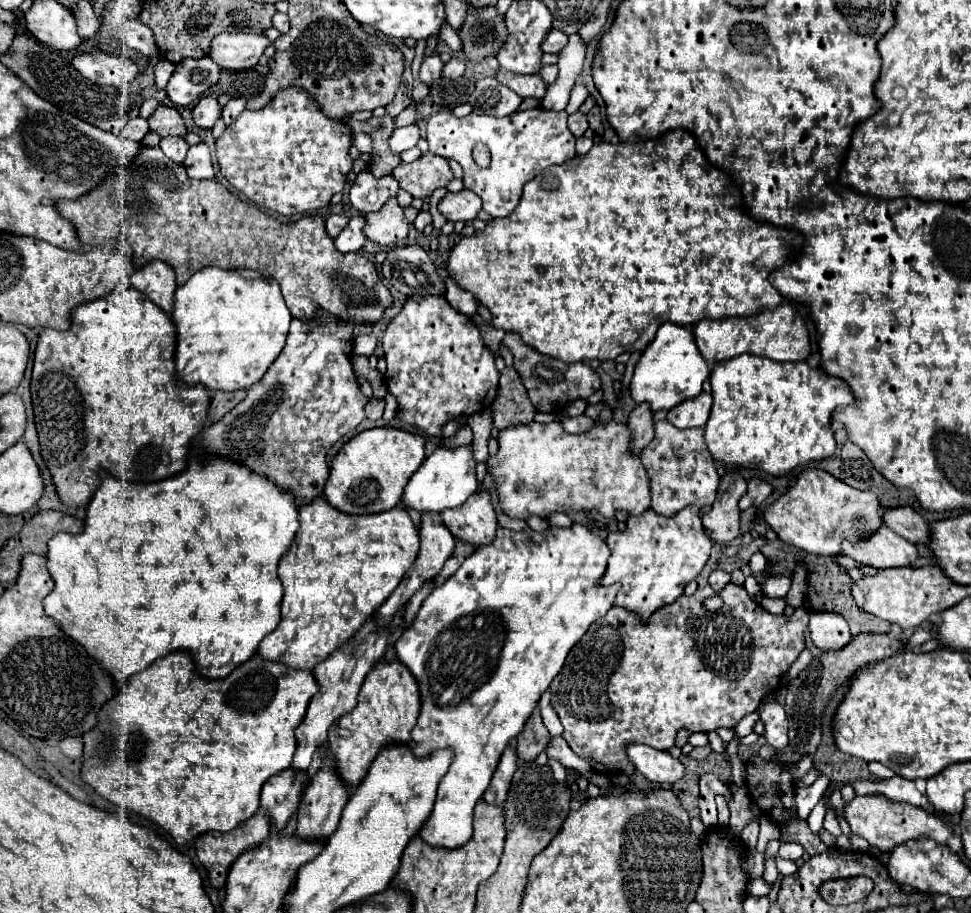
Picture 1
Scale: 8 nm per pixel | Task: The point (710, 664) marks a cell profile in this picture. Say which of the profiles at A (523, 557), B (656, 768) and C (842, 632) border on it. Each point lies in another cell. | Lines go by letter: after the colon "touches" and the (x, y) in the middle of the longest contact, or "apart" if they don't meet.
A: touches (577, 642)
B: touches (639, 743)
C: touches (808, 619)

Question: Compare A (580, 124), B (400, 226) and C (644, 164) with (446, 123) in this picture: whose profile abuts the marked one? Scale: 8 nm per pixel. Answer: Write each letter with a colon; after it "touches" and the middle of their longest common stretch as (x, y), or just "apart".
A: touches (569, 128)
B: apart
C: touches (531, 179)

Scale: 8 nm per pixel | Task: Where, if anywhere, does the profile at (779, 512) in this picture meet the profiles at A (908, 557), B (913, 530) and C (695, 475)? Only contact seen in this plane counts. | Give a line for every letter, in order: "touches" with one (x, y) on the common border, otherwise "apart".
A: touches (858, 539)
B: touches (882, 516)
C: apart

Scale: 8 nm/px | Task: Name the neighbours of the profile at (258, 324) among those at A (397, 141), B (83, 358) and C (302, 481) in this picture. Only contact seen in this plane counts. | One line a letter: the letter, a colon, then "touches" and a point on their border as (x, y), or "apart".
A: apart
B: touches (175, 364)
C: touches (275, 358)

